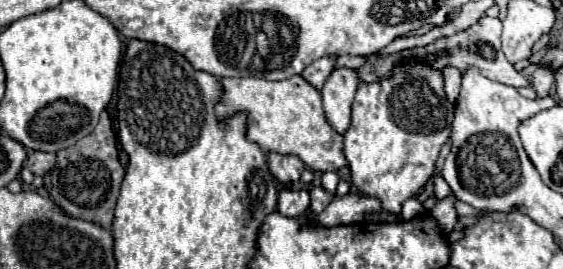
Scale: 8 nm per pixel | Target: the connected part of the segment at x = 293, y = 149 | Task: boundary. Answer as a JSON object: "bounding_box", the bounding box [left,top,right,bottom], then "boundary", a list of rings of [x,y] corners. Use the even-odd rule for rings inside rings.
{"bounding_box":[216,76,346,172],"boundary":[[[302,76],[270,82],[264,78],[220,78],[222,96],[216,102],[218,120],[232,118],[236,112],[246,112],[246,138],[258,144],[264,152],[298,156],[310,170],[328,172],[346,166],[342,152],[344,138],[338,136],[322,110],[320,92]]]}

